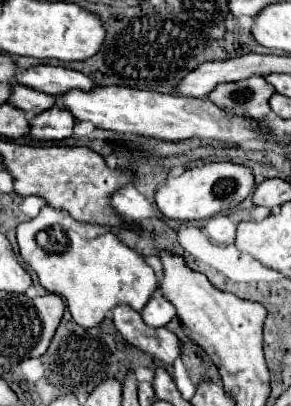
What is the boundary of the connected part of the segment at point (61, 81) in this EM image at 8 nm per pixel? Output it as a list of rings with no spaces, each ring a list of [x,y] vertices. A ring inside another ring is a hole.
[[[33,66],[23,74],[17,74],[17,82],[33,90],[47,92],[51,96],[61,96],[69,90],[93,90],[95,82],[85,74],[61,66]]]

